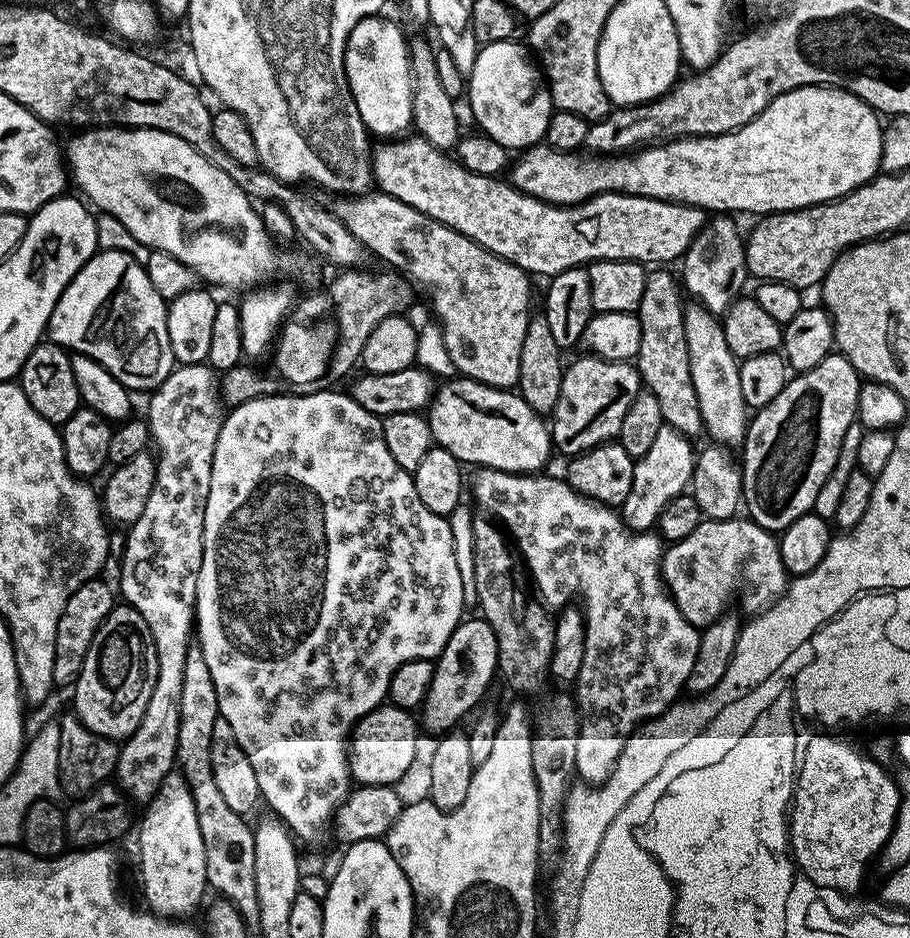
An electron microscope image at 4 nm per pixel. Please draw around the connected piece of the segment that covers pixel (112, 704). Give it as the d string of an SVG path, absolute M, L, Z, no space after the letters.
M131 606L123 607L113 607L112 612L100 624L100 629L94 634L90 642L90 650L82 662L82 670L74 681L77 712L75 715L80 723L91 730L95 736L104 736L108 740L117 742L127 740L142 722L158 674L156 647L142 614L138 614L138 610Z

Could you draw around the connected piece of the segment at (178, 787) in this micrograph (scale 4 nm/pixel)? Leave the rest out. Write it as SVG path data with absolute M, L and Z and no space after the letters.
M179 771L168 773L160 788L147 801L144 817L140 820L140 876L144 879L144 900L151 911L160 918L176 918L192 912L206 893L206 858L202 846L202 832L198 830L198 818L194 810L192 789Z

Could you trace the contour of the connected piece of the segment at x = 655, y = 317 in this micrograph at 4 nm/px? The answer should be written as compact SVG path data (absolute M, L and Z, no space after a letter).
M668 270L648 272L646 290L642 290L642 302L638 309L642 342L638 346L638 354L634 357L634 367L640 373L643 387L652 392L654 398L658 398L665 425L683 432L689 438L696 438L696 435L701 435L702 421L690 374L690 354L686 350L685 307L682 284L677 277L675 280Z

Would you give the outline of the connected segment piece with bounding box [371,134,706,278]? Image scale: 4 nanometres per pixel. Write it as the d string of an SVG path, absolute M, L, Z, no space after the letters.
M418 134L392 138L381 144L384 145L377 152L375 149L371 153L372 178L379 191L458 230L466 238L482 245L487 252L517 264L533 277L551 278L562 270L587 266L593 260L635 260L637 264L645 266L668 266L671 260L679 261L683 257L692 239L703 230L706 223L703 208L655 200L649 196L632 196L628 192L603 192L580 204L548 204L545 200L519 192L507 179L466 170L459 160L447 151L435 148Z

